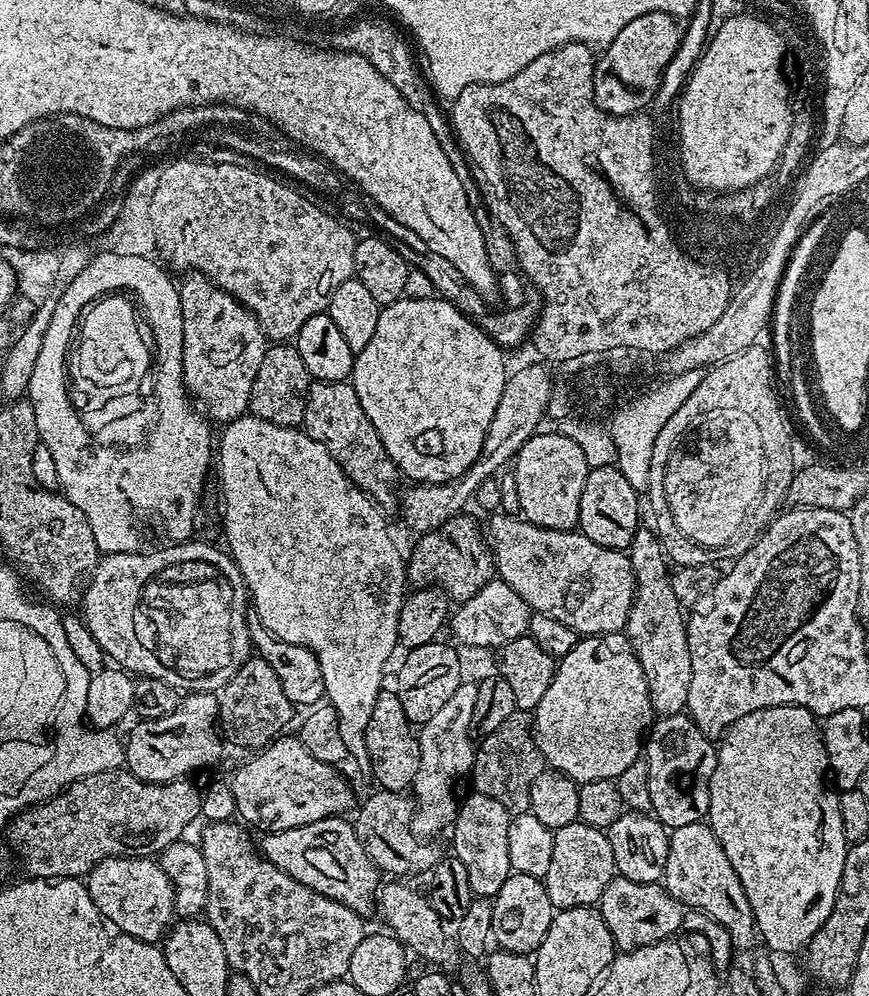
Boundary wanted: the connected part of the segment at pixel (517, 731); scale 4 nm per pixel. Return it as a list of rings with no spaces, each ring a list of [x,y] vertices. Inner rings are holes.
[[[517,710],[498,726],[488,736],[479,741],[476,749],[476,761],[472,767],[470,784],[473,789],[486,798],[494,798],[501,806],[506,806],[509,814],[519,814],[527,812],[530,809],[530,786],[534,786],[534,780],[512,780],[512,772],[516,774],[518,762],[530,760],[536,764],[537,774],[542,774],[546,770],[546,761],[544,755],[540,752],[540,747],[536,745],[534,730],[534,720],[527,712]],[[520,734],[524,734],[520,736]]]

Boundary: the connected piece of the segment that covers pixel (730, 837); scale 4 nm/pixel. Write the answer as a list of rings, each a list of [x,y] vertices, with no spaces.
[[[774,706],[766,710],[754,710],[754,714],[746,714],[746,718],[738,718],[738,722],[730,725],[724,733],[716,750],[716,765],[714,774],[710,778],[710,806],[706,822],[714,830],[718,842],[722,842],[722,850],[726,850],[726,858],[730,858],[730,866],[734,866],[734,874],[738,874],[738,882],[742,882],[742,890],[746,894],[746,902],[750,902],[759,939],[765,940],[769,944],[765,945],[776,954],[796,952],[799,948],[800,951],[807,949],[814,934],[818,934],[818,930],[824,925],[826,918],[830,918],[836,905],[836,895],[838,886],[842,882],[842,866],[846,862],[850,837],[844,833],[844,816],[840,813],[840,800],[830,787],[829,776],[824,738],[818,727],[817,717],[802,706]]]

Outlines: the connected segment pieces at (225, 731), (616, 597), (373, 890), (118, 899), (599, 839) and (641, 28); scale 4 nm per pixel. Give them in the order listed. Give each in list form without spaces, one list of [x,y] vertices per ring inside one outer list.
[[[259,654],[249,658],[238,670],[238,674],[226,682],[226,686],[218,693],[218,699],[218,727],[223,739],[229,745],[237,744],[240,748],[252,748],[251,750],[268,747],[287,729],[284,727],[291,722],[294,712],[294,705],[290,698],[286,698],[286,690],[282,690],[282,682],[278,682],[278,674],[274,674],[270,662],[266,662]]]
[[[497,514],[486,524],[486,539],[492,550],[499,579],[515,590],[532,609],[533,613],[554,618],[570,626],[577,634],[604,636],[608,632],[624,632],[632,600],[635,598],[636,580],[629,557],[623,551],[603,548],[590,542],[579,530],[550,530],[539,528],[519,515]]]
[[[340,814],[285,832],[273,832],[263,839],[258,848],[264,859],[284,869],[286,874],[302,882],[302,886],[312,888],[326,898],[334,898],[334,902],[342,902],[342,906],[350,906],[350,910],[359,916],[368,918],[371,912],[373,915],[382,887],[382,873],[374,862],[370,862],[362,842],[358,842],[355,827],[349,821],[347,824]]]
[[[107,856],[98,862],[98,866],[88,871],[86,883],[94,906],[98,906],[101,916],[113,929],[121,928],[119,931],[123,935],[133,936],[135,940],[144,940],[148,944],[156,944],[165,939],[176,916],[174,890],[170,878],[166,878],[162,866],[155,859],[147,856]]]
[[[577,822],[555,829],[552,837],[554,855],[550,857],[550,870],[546,870],[542,879],[546,894],[550,894],[553,909],[590,908],[599,905],[602,890],[606,890],[606,886],[610,886],[610,882],[618,874],[607,831]]]
[[[647,12],[622,26],[618,38],[606,45],[605,52],[608,53],[596,60],[594,74],[596,104],[604,112],[611,116],[626,116],[629,109],[652,102],[654,90],[660,88],[664,71],[679,48],[682,28],[676,24],[679,23],[675,16],[665,12]]]

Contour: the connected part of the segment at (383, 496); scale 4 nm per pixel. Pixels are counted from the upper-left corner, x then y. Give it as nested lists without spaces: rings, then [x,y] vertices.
[[[318,380],[309,383],[302,428],[310,438],[322,442],[326,450],[330,450],[334,462],[342,466],[350,482],[354,482],[356,488],[361,488],[371,500],[375,500],[381,509],[388,510],[395,500],[397,503],[396,463],[390,458],[390,454],[386,454],[386,446],[382,446],[382,438],[378,438],[378,430],[374,430],[370,418],[366,418],[362,410],[362,402],[358,402],[358,394],[351,383],[342,380],[338,382]]]

